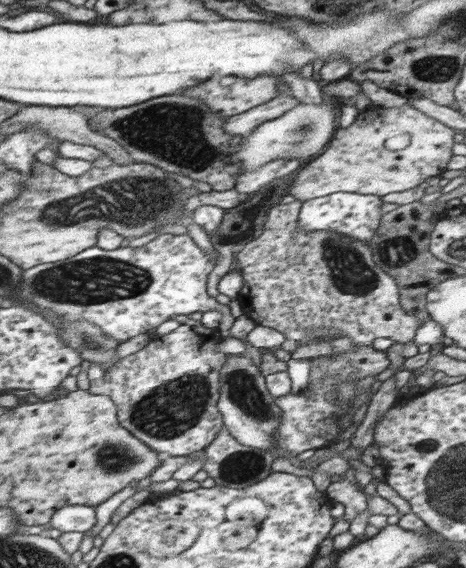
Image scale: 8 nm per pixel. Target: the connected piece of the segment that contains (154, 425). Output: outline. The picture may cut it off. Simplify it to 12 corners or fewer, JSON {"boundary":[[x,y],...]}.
{"boundary":[[182,324],[86,387],[171,457],[209,447],[220,330]]}

